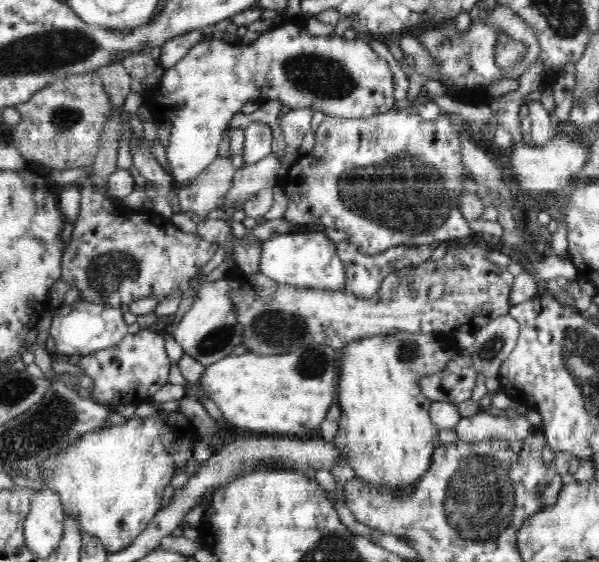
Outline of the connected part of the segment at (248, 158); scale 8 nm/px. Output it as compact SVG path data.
M252 122L244 131L245 140L238 165L255 164L271 153L271 140L273 134L269 125L263 122Z

